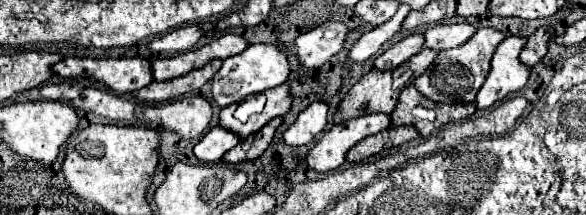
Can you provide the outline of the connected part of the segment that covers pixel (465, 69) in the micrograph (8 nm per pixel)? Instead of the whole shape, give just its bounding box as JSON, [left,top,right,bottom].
[413,29,505,105]

